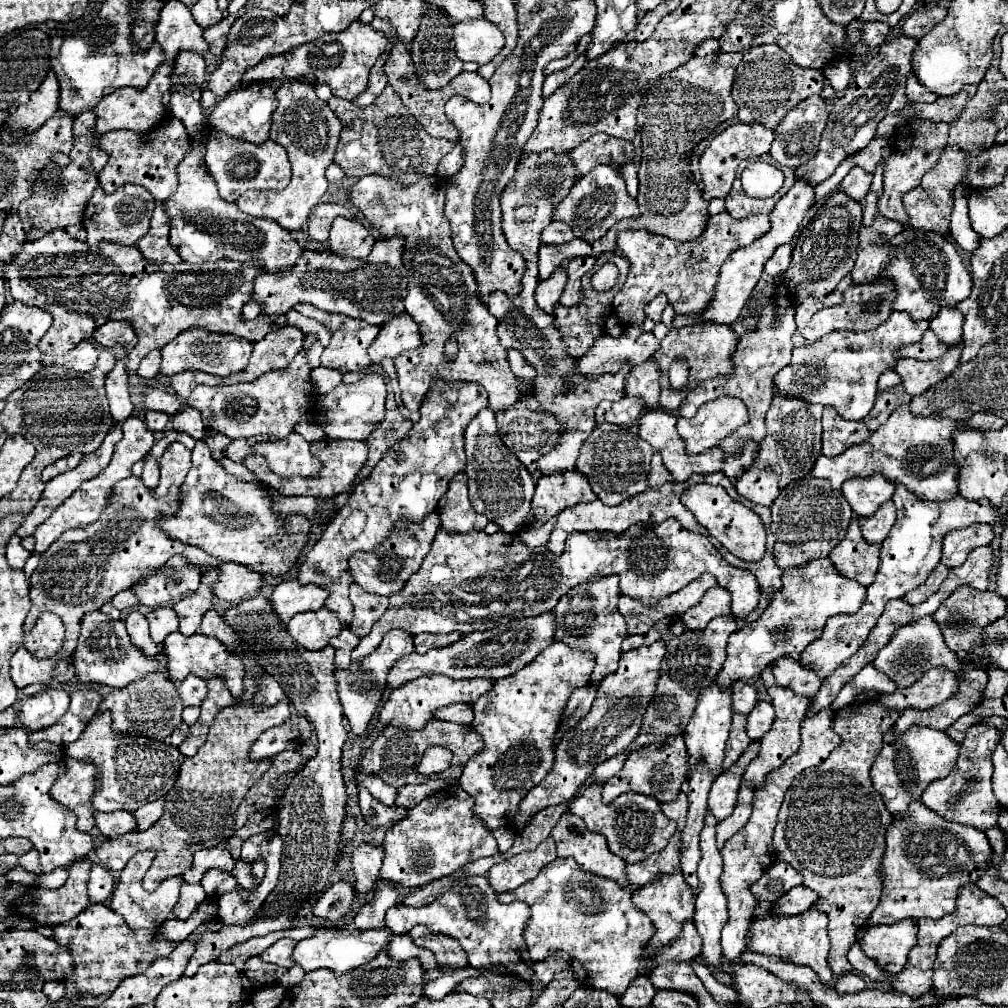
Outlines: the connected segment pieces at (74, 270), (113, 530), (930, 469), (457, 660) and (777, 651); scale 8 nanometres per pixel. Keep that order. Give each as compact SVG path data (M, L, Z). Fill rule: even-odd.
M53 230L49 236L43 236L41 240L25 242L21 250L13 256L13 262L3 264L5 278L9 280L9 292L15 300L21 300L29 306L45 308L53 314L53 328L41 338L39 350L47 352L51 356L63 356L71 348L75 348L79 342L89 340L93 332L109 322L109 320L129 320L135 328L135 334L139 338L137 346L127 356L127 368L131 372L137 372L139 362L155 348L163 348L173 340L179 332L183 332L189 326L201 326L209 332L229 332L237 334L241 338L247 338L251 342L259 342L265 338L265 334L275 332L287 325L285 315L268 316L260 314L255 320L239 320L241 308L251 300L253 282L259 274L265 272L265 268L257 260L249 262L233 262L233 260L217 260L207 264L189 264L179 262L175 266L161 264L157 268L155 264L149 264L143 260L141 252L137 252L135 246L121 246L121 244L97 244L89 246L87 242L79 242L71 238L65 230Z
M173 442L165 450L165 454L159 458L159 468L161 468L159 486L153 490L147 488L143 484L143 480L137 476L129 476L129 478L113 484L113 488L109 492L111 496L109 496L107 508L103 510L101 518L91 524L91 536L87 536L83 530L71 530L69 532L71 538L65 534L63 538L57 540L59 544L53 544L51 550L43 552L39 566L31 576L29 598L31 598L33 606L31 606L31 612L27 618L27 628L31 628L35 624L35 620L39 618L41 612L57 614L65 624L63 646L71 648L71 650L61 650L57 656L71 656L75 652L79 628L81 628L81 616L85 616L85 612L99 610L115 594L131 588L141 578L155 574L175 554L181 554L185 558L185 562L189 566L199 568L201 574L207 574L209 570L217 570L213 594L219 600L233 602L233 600L241 600L241 598L247 598L247 596L259 592L263 576L257 576L257 572L249 572L241 564L215 558L197 546L189 546L189 544L171 540L157 526L159 518L177 514L181 486L185 484L185 476L191 468L191 452L181 442ZM75 532L83 532L83 534L79 534L81 538L75 538ZM69 540L71 542L99 542L99 556L93 558L93 554L91 554L91 556L85 556L83 560L77 560L77 558L67 560L67 552L63 552L63 548L57 548L57 546L61 546L63 542L69 542Z
M899 406L889 420L879 426L871 436L847 448L843 454L835 458L819 456L817 464L811 472L815 478L827 478L831 480L833 488L841 488L841 484L853 476L871 476L871 474L883 474L891 482L903 482L913 494L923 496L927 500L947 500L953 494L957 494L957 464L953 460L953 440L951 434L957 424L965 424L967 428L977 430L999 430L1007 422L1001 416L995 416L991 412L987 414L975 414L967 422L953 422L949 418L923 418L911 414L909 406Z
M545 612L531 618L511 620L509 624L497 626L485 632L471 632L461 636L455 644L429 650L425 654L411 652L397 660L397 664L389 672L389 688L397 688L405 682L419 678L421 674L445 674L455 680L461 678L489 678L499 680L507 678L513 672L521 670L523 666L531 664L537 654L541 654L549 644L555 642L555 616L553 612Z
M827 558L813 560L805 568L785 570L781 590L783 592L771 600L767 610L755 622L737 630L729 638L727 660L717 676L719 688L729 688L735 680L757 676L769 662L781 656L799 658L799 654L821 636L823 626L831 616L853 614L865 600L865 586L845 576L837 576L831 560Z

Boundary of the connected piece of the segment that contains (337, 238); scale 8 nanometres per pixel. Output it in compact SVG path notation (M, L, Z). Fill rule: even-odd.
M337 218L331 228L329 246L343 258L367 258L375 244L373 232L357 220Z

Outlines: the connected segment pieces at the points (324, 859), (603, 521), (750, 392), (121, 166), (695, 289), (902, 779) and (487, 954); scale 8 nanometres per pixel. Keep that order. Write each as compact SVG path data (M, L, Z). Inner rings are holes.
M255 596L249 600L243 600L239 604L223 604L215 600L215 610L223 610L223 620L229 622L229 626L239 634L239 638L249 644L249 648L261 658L261 666L269 676L273 676L279 686L283 688L285 696L291 700L295 710L301 716L307 716L309 722L313 722L319 738L317 756L311 758L301 774L295 776L293 784L285 790L281 804L277 808L279 816L279 828L277 834L283 840L283 856L281 856L281 874L275 890L267 896L259 920L247 926L225 926L221 932L209 932L205 936L205 944L197 944L197 952L193 954L193 960L189 960L185 968L185 976L197 974L197 968L205 962L211 962L221 956L221 952L229 950L235 944L243 944L249 938L265 936L275 930L291 928L293 914L301 910L301 906L309 900L317 900L321 892L327 888L329 876L335 872L337 866L337 842L341 834L341 820L345 816L347 806L347 792L341 776L341 748L347 740L347 732L343 728L343 708L339 704L337 696L337 682L333 676L335 664L333 664L333 648L325 646L317 652L311 652L299 644L293 642L287 628L279 624L275 612L271 610L271 602L263 596ZM281 646L295 646L293 650L287 650Z
M713 472L713 474L705 474L705 476L703 476L703 474L693 474L687 482L667 482L667 484L663 484L663 486L659 486L659 488L651 488L651 490L645 490L643 494L637 494L637 496L633 496L633 498L629 498L629 500L623 500L623 502L617 504L617 506L605 506L601 500L595 500L595 502L589 502L589 504L575 504L575 506L571 506L571 508L563 510L563 512L557 516L557 524L553 526L551 538L547 540L545 548L547 548L549 552L553 552L555 556L561 556L563 546L565 546L565 540L567 540L567 536L569 536L571 532L611 532L611 534L619 536L619 534L623 534L629 526L633 526L633 524L637 524L637 522L659 524L659 522L663 522L663 520L667 520L667 518L675 518L685 530L697 532L697 534L703 534L703 536L709 538L709 532L707 532L705 528L701 528L701 524L697 524L697 520L693 518L693 514L691 514L691 512L681 504L681 500L679 500L681 494L683 494L683 490L685 490L687 486L701 484L701 482L705 482L705 484L721 484L731 496L735 496L737 502L743 502L745 506L749 506L749 508L753 508L757 514L761 514L761 518L763 518L763 522L765 522L765 528L769 530L769 524L771 524L771 510L765 508L765 506L759 506L759 504L755 504L755 502L751 502L751 500L747 500L747 498L743 498L743 496L739 496L739 494L735 492L735 484L733 484L731 478L727 478L723 472Z
M785 278L785 282L777 288L775 298L771 302L767 302L761 310L761 316L757 320L757 328L745 336L739 338L737 348L731 356L733 362L733 374L731 376L719 376L719 378L709 378L709 380L701 380L697 382L697 386L683 398L681 408L679 408L679 416L683 418L693 418L695 412L699 410L701 404L715 400L719 396L735 396L739 400L745 402L747 410L749 410L749 420L745 426L737 428L728 437L721 440L716 446L720 447L727 455L739 454L741 452L741 444L753 440L757 444L763 442L763 438L767 436L765 430L765 414L771 406L773 400L773 376L791 360L791 350L793 350L793 342L791 336L795 332L795 300L791 298L791 294L787 292L787 282L789 278Z
M177 118L165 120L161 124L161 128L176 128L176 132L171 132L171 136L163 136L161 140L159 140L159 128L145 134L143 140L139 134L129 132L129 130L113 130L113 132L107 132L101 136L99 148L109 156L105 168L99 172L99 186L103 188L105 194L111 194L115 188L119 188L123 184L139 184L139 186L147 188L155 200L163 202L173 192L176 192L178 187L176 169L189 148L189 136L187 136L185 126ZM141 150L145 150L147 162L141 160L143 158Z
M729 212L709 216L705 232L687 244L679 244L667 236L647 230L625 230L617 234L617 246L625 252L631 264L627 282L615 294L613 310L625 326L641 326L645 320L645 306L657 296L667 294L669 304L677 314L701 314L713 296L721 264L731 252L751 244L771 230L769 214L753 214L747 218L733 218Z
M911 726L905 732L895 732L889 728L883 734L883 750L877 754L871 766L871 780L875 790L881 794L887 810L893 816L903 816L907 804L921 798L921 792L939 778L945 778L959 756L959 746L941 730Z
M461 876L443 896L439 896L437 902L421 908L401 908L401 904L397 904L385 916L385 924L393 934L407 934L415 924L423 924L433 934L445 934L459 940L473 968L491 968L491 964L503 964L521 980L529 980L533 976L533 962L525 952L525 920L529 920L527 904L501 904L485 876Z

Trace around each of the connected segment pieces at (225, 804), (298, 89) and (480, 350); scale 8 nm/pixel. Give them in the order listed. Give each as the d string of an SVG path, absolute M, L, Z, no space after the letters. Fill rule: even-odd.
M287 698L265 710L255 710L253 702L239 704L237 708L223 708L215 718L203 748L181 762L177 782L165 794L165 814L157 820L157 824L145 832L129 832L113 840L105 840L107 844L103 844L103 852L109 852L109 868L123 870L133 854L141 850L155 850L157 856L143 880L145 890L155 890L165 878L181 876L193 866L193 852L189 852L191 844L213 840L213 846L219 846L229 840L233 834L233 816L241 800L269 770L269 764L273 764L273 758L249 760L249 748L263 730L285 722L289 716L291 710Z
M285 82L275 90L275 96L279 100L277 112L273 112L273 124L271 124L271 140L281 144L291 160L293 166L293 178L287 188L277 192L245 192L237 206L249 214L259 218L271 218L285 230L301 230L311 214L311 210L319 204L321 196L327 192L327 178L325 168L333 162L333 152L339 140L341 122L339 118L329 110L327 102L319 100L315 94L315 86L307 82Z
M363 176L355 184L349 198L369 220L371 230L375 234L379 234L381 238L389 238L393 234L401 232L405 236L403 264L405 264L407 280L409 280L409 294L405 298L405 310L419 324L419 332L421 332L421 340L423 340L423 344L419 348L409 350L395 358L395 368L397 368L399 386L401 386L401 400L403 400L405 408L409 408L411 412L417 412L421 408L423 400L427 398L427 394L433 390L431 384L435 380L475 382L475 384L483 386L489 396L489 410L493 410L493 412L507 410L515 402L535 396L535 380L521 380L511 372L509 362L507 362L507 350L499 344L499 338L497 338L497 318L493 314L489 314L485 302L477 296L479 288L477 288L473 270L469 268L469 264L465 264L459 258L459 254L453 248L449 220L443 214L445 180L443 178L439 180L437 176L423 176L417 184L399 186L395 180L389 180L385 176ZM451 338L459 344L457 356L453 360L449 360L445 356L445 348L443 348L445 342Z

